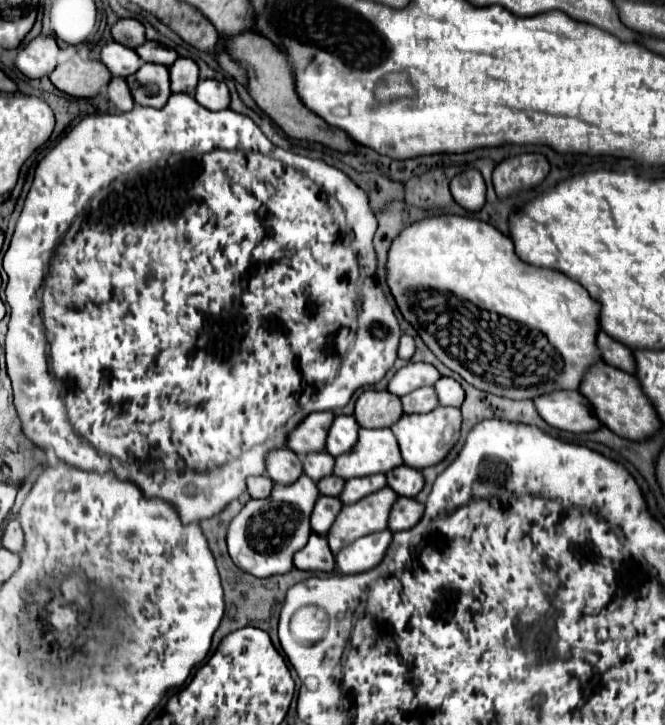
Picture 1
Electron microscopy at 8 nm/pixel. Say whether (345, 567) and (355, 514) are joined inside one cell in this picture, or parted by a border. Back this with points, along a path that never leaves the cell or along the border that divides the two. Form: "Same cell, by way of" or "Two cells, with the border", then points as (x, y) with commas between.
Two cells, with the border (334, 555), (339, 553), (341, 548), (347, 547), (352, 541), (358, 540), (360, 537), (388, 529)

